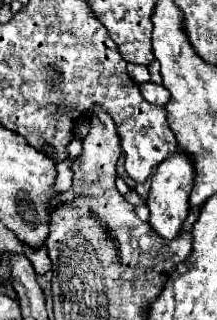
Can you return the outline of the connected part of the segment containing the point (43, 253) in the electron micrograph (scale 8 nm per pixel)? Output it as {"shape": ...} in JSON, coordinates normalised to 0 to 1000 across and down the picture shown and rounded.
{"shape":[[[115,769],[115,775],[106,775],[106,788],[115,788],[115,800],[143,813],[143,825],[152,825],[161,850],[171,850],[180,863],[207,863],[207,856],[235,844],[235,813],[226,813],[226,800],[217,800],[217,781],[207,781],[207,775],[152,781],[143,769]]]}

